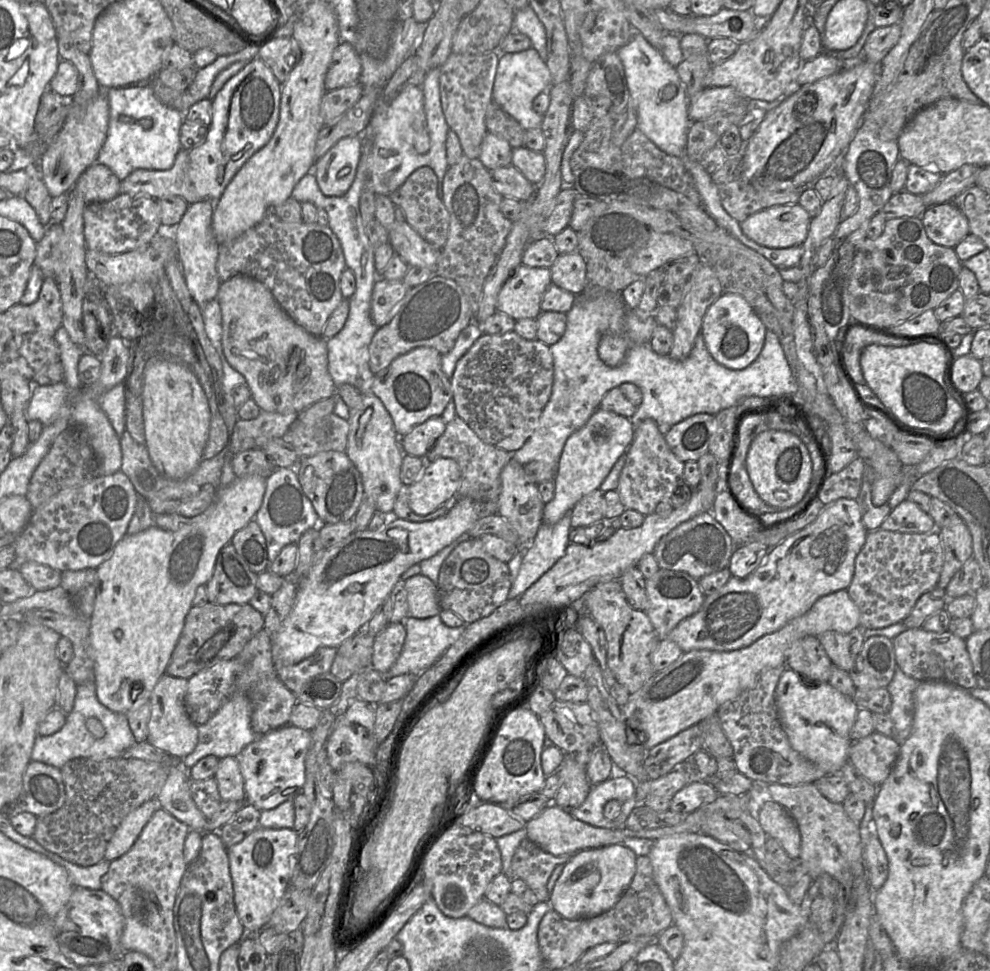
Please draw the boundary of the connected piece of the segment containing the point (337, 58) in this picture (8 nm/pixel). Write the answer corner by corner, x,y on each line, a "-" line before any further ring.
340,42
335,48
325,77
326,91
332,91
355,82
361,74
361,62
353,48
347,42

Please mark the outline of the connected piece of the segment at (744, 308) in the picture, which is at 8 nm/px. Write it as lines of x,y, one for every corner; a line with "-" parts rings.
722,293
708,307
702,320
701,333
715,361
726,368
740,370
758,357
764,345
766,327
742,296

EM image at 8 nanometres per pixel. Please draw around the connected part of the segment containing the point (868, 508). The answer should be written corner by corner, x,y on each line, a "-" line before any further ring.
865,464
861,490
856,500
861,511
862,522
868,532
880,529
882,522
891,512
888,503
881,506
875,506
872,503
871,488
876,477
880,477
880,475
877,475
871,467

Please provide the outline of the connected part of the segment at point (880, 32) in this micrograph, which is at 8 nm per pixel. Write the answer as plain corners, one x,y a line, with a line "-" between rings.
900,22
874,29
862,49
862,59
868,63
880,64
886,54
896,45
900,34

